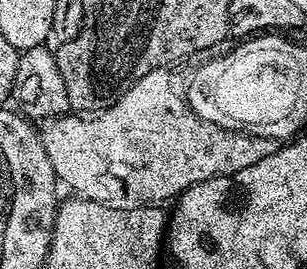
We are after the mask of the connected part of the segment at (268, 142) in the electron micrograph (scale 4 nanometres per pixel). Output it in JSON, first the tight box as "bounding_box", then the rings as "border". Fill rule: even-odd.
{"bounding_box":[41,67,280,207],"border":[[[164,67],[160,69],[152,69],[152,73],[144,73],[144,77],[140,81],[136,81],[121,95],[117,96],[109,105],[102,108],[101,111],[91,114],[89,117],[83,117],[78,113],[67,113],[57,116],[45,124],[46,128],[41,128],[42,144],[48,153],[48,161],[52,161],[52,169],[54,177],[59,184],[71,187],[75,196],[91,199],[97,203],[103,203],[109,207],[148,207],[151,205],[165,204],[165,199],[173,200],[175,197],[187,191],[192,185],[203,183],[209,179],[214,179],[218,175],[235,175],[240,173],[240,169],[248,169],[248,165],[256,165],[260,161],[264,161],[264,157],[272,157],[272,153],[276,153],[280,146],[279,140],[272,137],[256,136],[246,134],[243,131],[230,131],[227,128],[221,128],[220,125],[213,124],[212,121],[202,120],[193,112],[192,109],[183,107],[181,99],[177,99],[176,95],[169,92],[169,79],[164,73]]]}

